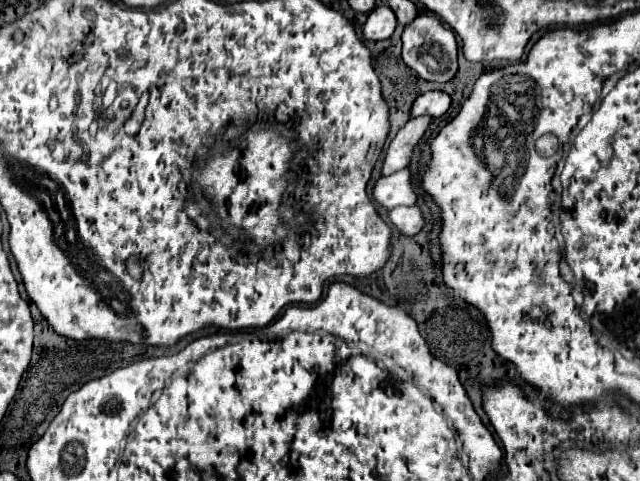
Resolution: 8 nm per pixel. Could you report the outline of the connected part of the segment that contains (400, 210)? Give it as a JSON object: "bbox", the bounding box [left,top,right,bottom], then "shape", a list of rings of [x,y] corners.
{"bbox":[390,207,424,235],"shape":[[[396,207],[390,211],[390,221],[398,227],[404,235],[416,235],[424,227],[424,217],[420,207]]]}

